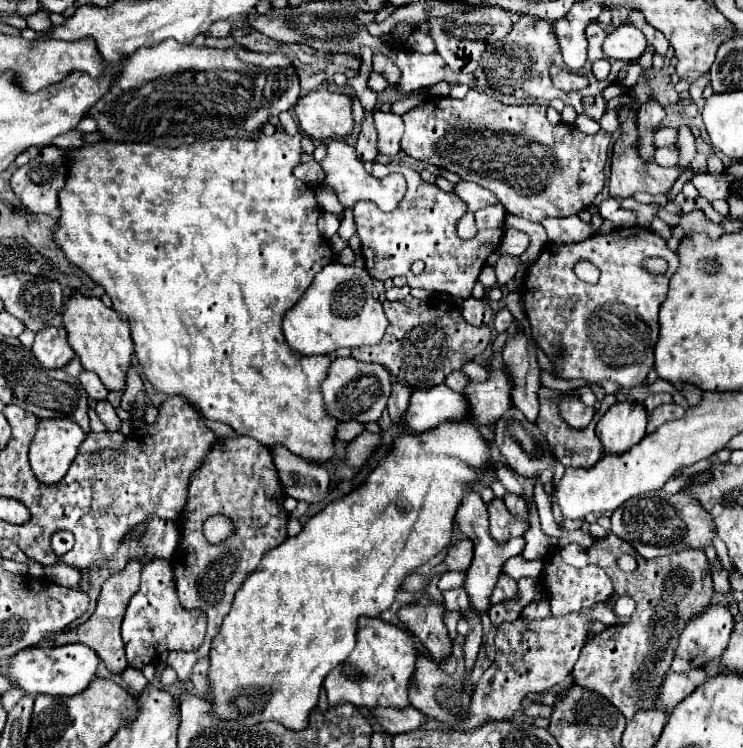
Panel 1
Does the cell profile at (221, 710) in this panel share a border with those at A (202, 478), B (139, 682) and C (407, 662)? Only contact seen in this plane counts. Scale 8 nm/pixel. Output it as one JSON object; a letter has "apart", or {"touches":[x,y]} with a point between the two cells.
{"A":{"touches":[236,592]},"B":"apart","C":{"touches":[352,650]}}

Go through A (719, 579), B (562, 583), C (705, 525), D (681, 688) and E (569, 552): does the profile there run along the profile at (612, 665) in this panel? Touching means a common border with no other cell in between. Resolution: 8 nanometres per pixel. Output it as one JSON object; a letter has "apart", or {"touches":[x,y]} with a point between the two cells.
{"A":{"touches":[712,582]},"B":{"touches":[606,575]},"C":{"touches":[652,558]},"D":{"touches":[660,687]},"E":{"touches":[587,556]}}

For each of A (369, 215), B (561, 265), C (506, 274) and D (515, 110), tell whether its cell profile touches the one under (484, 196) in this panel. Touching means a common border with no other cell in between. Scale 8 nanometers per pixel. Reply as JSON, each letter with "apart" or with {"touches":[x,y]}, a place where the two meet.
{"A":{"touches":[462,199]},"B":"apart","C":"apart","D":{"touches":[483,187]}}

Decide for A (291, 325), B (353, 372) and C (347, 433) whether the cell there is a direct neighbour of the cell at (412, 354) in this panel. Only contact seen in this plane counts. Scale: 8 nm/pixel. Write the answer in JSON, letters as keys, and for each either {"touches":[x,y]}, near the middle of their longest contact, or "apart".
{"A":{"touches":[384,332]},"B":{"touches":[376,363]},"C":"apart"}

